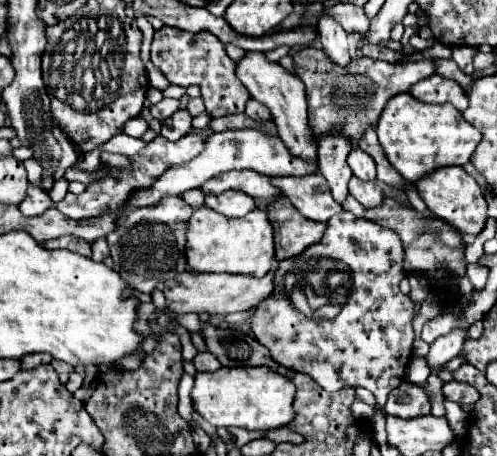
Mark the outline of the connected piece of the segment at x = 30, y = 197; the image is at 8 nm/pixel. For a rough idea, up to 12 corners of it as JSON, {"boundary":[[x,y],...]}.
{"boundary":[[29,185],[19,203],[27,217],[41,215],[53,207],[43,189]]}

